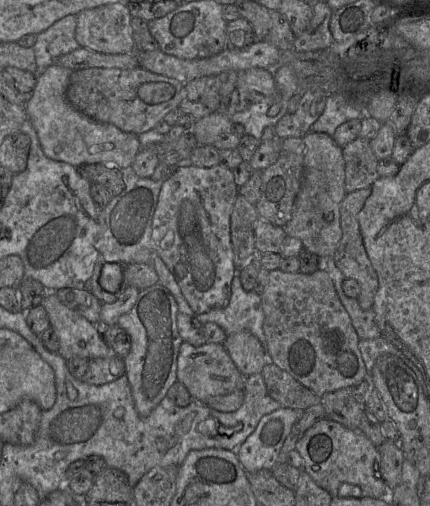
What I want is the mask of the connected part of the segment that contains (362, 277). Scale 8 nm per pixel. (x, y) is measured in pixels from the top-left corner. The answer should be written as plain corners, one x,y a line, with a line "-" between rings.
372,187
347,193
340,205
342,238
334,254
334,261
345,278
356,280
361,288
357,297
358,303
363,310
372,309
374,297
378,289
378,277
366,252
363,238
357,219
358,213
363,208
365,201
372,193

